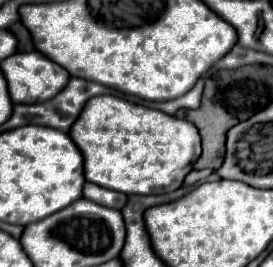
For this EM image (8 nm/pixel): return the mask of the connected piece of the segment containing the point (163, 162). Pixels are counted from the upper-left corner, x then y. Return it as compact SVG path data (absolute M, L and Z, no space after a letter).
M97 95L85 103L69 137L83 153L85 179L127 195L163 195L179 189L201 155L201 135L193 123L113 95Z

